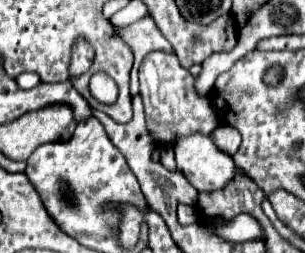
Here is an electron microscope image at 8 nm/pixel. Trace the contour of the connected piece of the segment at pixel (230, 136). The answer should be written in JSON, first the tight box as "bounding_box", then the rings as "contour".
{"bounding_box":[211,124,240,154],"contour":[[[228,124],[219,125],[211,135],[214,143],[222,152],[234,154],[240,148],[240,134],[238,130],[228,126]]]}

